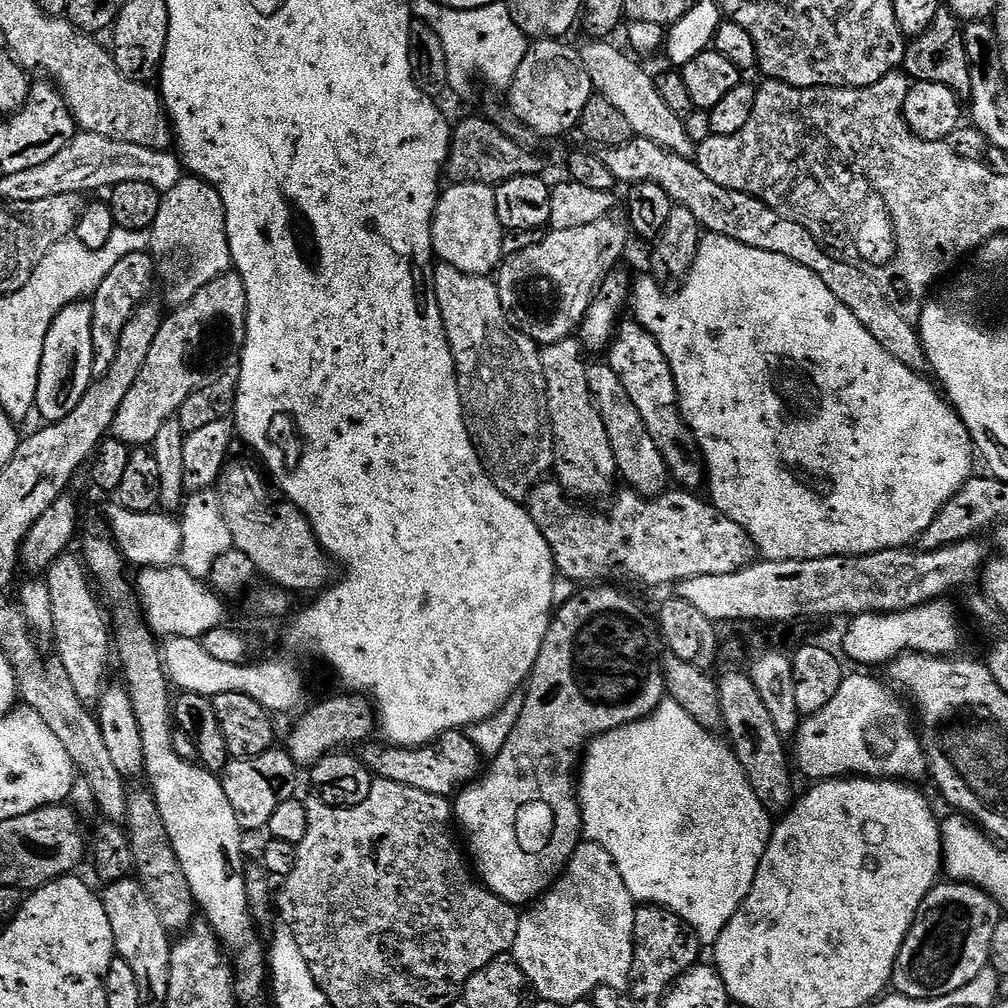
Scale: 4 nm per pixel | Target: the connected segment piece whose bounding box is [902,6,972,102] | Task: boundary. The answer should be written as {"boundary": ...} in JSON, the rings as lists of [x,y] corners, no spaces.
{"boundary":[[[942,6],[935,15],[934,22],[907,45],[902,66],[913,81],[945,85],[958,100],[966,102],[970,100],[972,90],[971,65],[965,49],[961,21],[948,8]]]}

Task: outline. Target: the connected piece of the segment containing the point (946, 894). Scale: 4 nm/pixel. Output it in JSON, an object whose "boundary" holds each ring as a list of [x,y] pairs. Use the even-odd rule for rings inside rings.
{"boundary":[[[937,883],[928,891],[898,950],[891,987],[906,998],[929,1000],[954,994],[989,967],[990,938],[994,938],[994,926],[1002,919],[1000,907],[973,884],[947,883]]]}

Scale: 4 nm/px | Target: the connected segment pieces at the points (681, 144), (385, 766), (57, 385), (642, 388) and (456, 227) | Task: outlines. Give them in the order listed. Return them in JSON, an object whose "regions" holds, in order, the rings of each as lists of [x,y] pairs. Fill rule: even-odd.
{"regions":[[[[592,40],[589,41],[588,45],[584,48],[581,47],[580,50],[583,68],[586,70],[587,76],[591,80],[593,89],[625,115],[626,122],[629,122],[633,135],[646,137],[663,148],[668,148],[682,157],[689,159],[695,157],[696,149],[698,147],[697,143],[694,140],[692,142],[689,134],[686,132],[683,117],[674,114],[674,112],[664,104],[662,98],[660,98],[660,94],[654,82],[655,77],[651,73],[648,74],[638,64],[640,62],[637,59],[634,59],[631,55],[628,55],[629,57],[626,56],[622,51],[608,43],[610,42],[606,40]]],[[[460,730],[443,732],[431,742],[419,746],[401,746],[395,742],[372,744],[362,753],[362,759],[379,779],[402,782],[406,786],[448,798],[460,785],[475,779],[481,771],[480,752],[476,749],[475,742],[464,735],[468,734]]],[[[84,306],[80,316],[74,317],[73,320],[72,314],[71,311],[65,310],[57,316],[48,331],[48,337],[42,350],[42,366],[38,374],[35,411],[38,416],[40,412],[41,421],[49,424],[66,418],[66,414],[70,414],[70,410],[74,410],[74,406],[78,406],[78,402],[82,402],[86,390],[92,385],[94,379],[92,371],[94,362],[92,309]]],[[[638,322],[631,323],[619,325],[606,356],[607,363],[611,364],[614,374],[618,374],[622,386],[626,386],[630,402],[638,406],[642,422],[646,422],[646,430],[650,430],[650,438],[654,438],[654,446],[658,446],[671,479],[680,483],[677,485],[692,486],[688,484],[694,483],[699,476],[701,479],[702,457],[700,449],[696,446],[695,436],[685,424],[684,417],[680,415],[674,374],[652,333]]],[[[456,182],[453,185],[453,188],[445,187],[441,191],[432,219],[432,250],[435,259],[471,276],[495,273],[506,252],[506,229],[500,225],[498,218],[495,187],[467,182]]]]}

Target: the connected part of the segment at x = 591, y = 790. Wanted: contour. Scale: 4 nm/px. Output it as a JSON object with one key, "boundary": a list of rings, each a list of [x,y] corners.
{"boundary":[[[671,698],[660,701],[659,706],[648,716],[640,720],[633,720],[621,728],[614,728],[609,732],[601,732],[587,745],[588,753],[584,756],[584,769],[578,772],[578,801],[580,805],[580,822],[582,832],[593,844],[601,844],[608,851],[610,858],[616,863],[618,874],[622,874],[622,882],[626,882],[626,890],[630,890],[633,900],[644,906],[669,908],[678,918],[682,918],[692,927],[693,932],[700,939],[701,945],[715,945],[716,939],[722,934],[726,922],[742,906],[742,902],[750,894],[750,886],[758,874],[758,866],[762,862],[762,854],[772,837],[774,827],[773,817],[758,802],[758,794],[750,786],[742,766],[736,760],[736,753],[731,747],[719,744],[713,733],[703,728],[678,702]]]}

